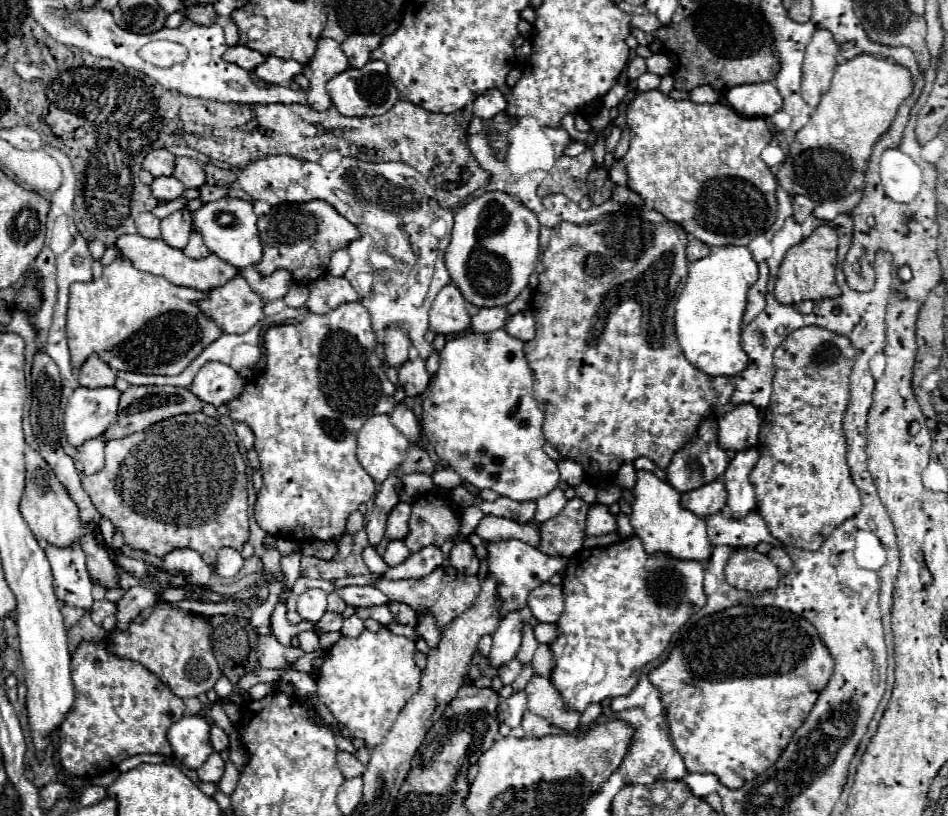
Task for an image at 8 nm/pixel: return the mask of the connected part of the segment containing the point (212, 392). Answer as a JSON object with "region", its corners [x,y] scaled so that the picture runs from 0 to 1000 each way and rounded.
{"region":[[[219,442],[211,450],[200,479],[215,494],[224,494],[226,499],[236,496],[238,491],[251,487],[257,477],[259,467],[238,445]]]}

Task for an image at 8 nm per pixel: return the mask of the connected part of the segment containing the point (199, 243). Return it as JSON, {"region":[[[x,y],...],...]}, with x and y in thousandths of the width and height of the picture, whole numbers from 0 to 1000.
{"region":[[[207,283],[200,286],[200,295],[198,295],[198,300],[194,303],[194,310],[196,310],[200,317],[213,317],[213,315],[219,315],[219,313],[222,313],[219,303],[215,300],[213,290],[211,290]]]}

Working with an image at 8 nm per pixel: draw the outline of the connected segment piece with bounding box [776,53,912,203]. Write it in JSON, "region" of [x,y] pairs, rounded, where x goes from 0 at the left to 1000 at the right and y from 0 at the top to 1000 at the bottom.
{"region":[[[905,67],[897,75],[886,77],[880,85],[878,104],[873,114],[865,121],[861,136],[854,148],[840,163],[838,175],[833,178],[833,188],[825,200],[819,219],[833,239],[850,239],[861,249],[880,246],[909,232],[911,227],[911,205],[918,195],[922,175],[939,158],[947,131],[962,114],[962,92],[956,82],[941,77],[922,67]]]}

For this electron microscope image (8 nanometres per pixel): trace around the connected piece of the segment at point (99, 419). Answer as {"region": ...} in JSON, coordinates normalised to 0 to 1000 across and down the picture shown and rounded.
{"region":[[[82,474],[68,501],[68,528],[72,543],[82,548],[93,538],[105,536],[122,516],[127,479],[122,474],[93,477]]]}

